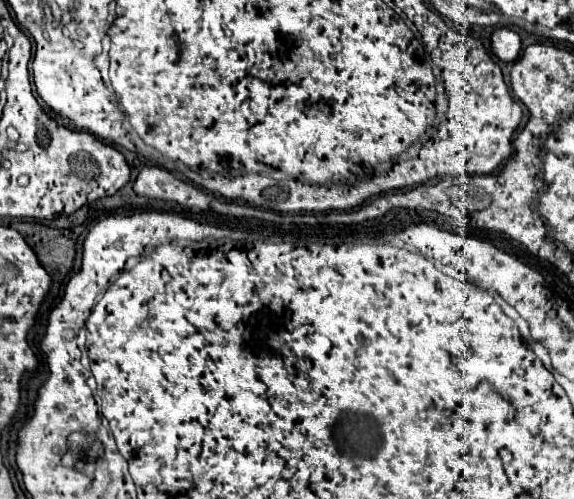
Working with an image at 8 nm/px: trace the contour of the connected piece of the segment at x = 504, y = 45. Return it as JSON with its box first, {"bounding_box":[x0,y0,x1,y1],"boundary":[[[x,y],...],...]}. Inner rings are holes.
{"bounding_box":[490,28,520,62],"boundary":[[[498,28],[490,36],[492,52],[502,60],[502,62],[514,62],[520,52],[520,36],[508,28]]]}

